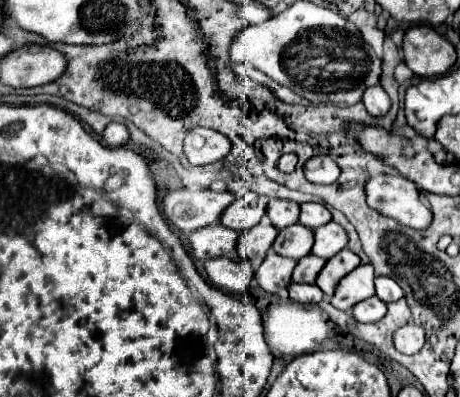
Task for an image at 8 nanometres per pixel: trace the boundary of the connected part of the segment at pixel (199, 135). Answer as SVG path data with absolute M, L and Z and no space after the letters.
M193 128L183 140L183 152L193 166L205 166L225 158L231 150L231 142L217 130Z

